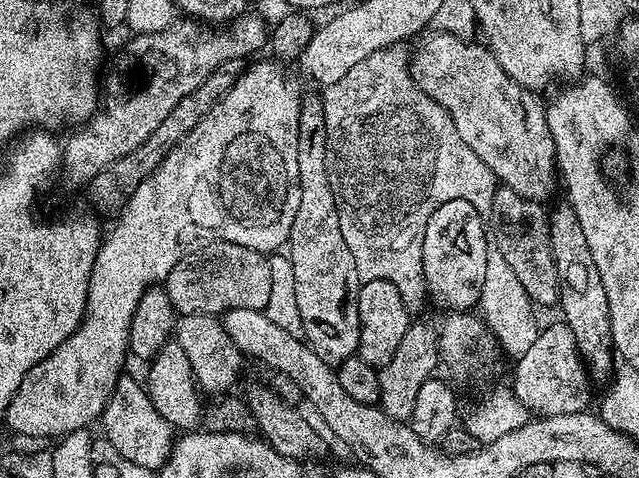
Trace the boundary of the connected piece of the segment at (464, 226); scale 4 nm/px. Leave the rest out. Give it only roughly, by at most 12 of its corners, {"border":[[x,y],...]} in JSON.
{"border":[[471,201],[439,205],[423,233],[428,298],[476,308],[491,244]]}

